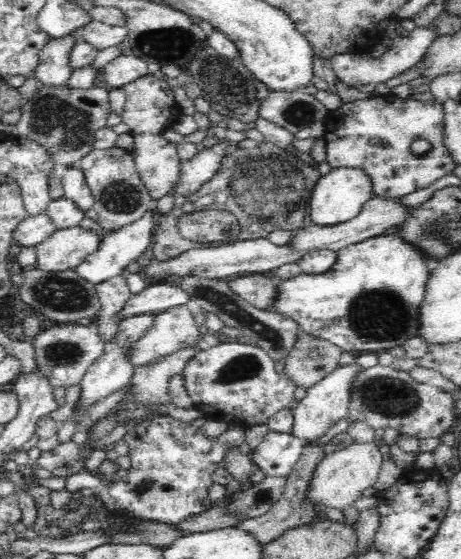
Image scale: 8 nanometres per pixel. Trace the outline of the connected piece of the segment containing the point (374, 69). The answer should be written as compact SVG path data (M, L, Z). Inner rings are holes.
M434 22L418 25L410 31L407 37L401 36L399 40L393 40L391 46L387 50L382 50L376 59L371 60L365 54L355 52L334 53L329 59L330 66L334 69L337 78L351 87L363 83L386 82L412 68L416 63L423 61L431 43L436 41L438 37L440 37L440 29L434 25Z

